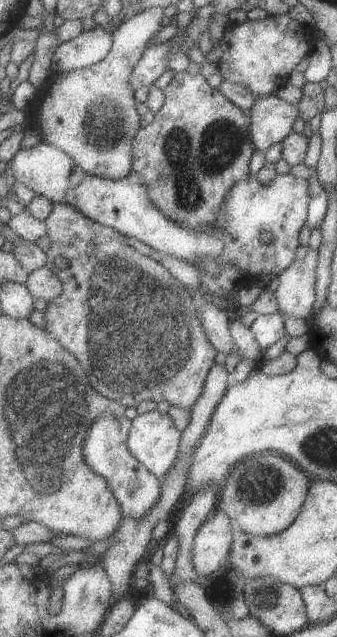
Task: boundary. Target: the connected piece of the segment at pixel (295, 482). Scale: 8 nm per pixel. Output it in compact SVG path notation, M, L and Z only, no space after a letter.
M271 451L254 453L240 460L228 473L219 490L215 510L227 514L237 530L254 536L282 532L298 516L308 492L307 475L288 461Z

